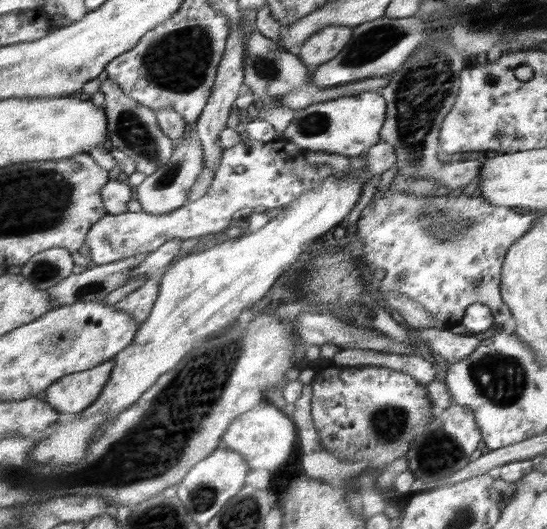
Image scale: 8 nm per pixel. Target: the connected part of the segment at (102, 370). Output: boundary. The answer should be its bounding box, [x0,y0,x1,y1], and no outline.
[46,360,115,413]

